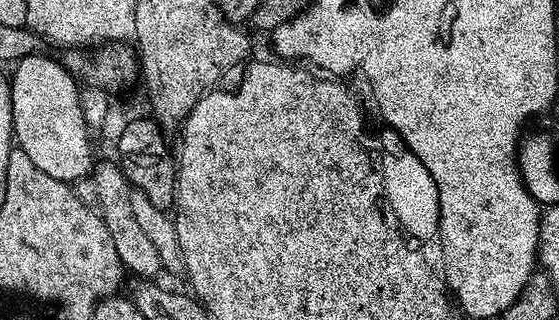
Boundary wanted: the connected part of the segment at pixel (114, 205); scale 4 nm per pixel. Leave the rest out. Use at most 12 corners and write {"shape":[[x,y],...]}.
{"shape":[[116,162],[91,174],[96,210],[130,276],[163,268],[139,229],[128,179]]}

